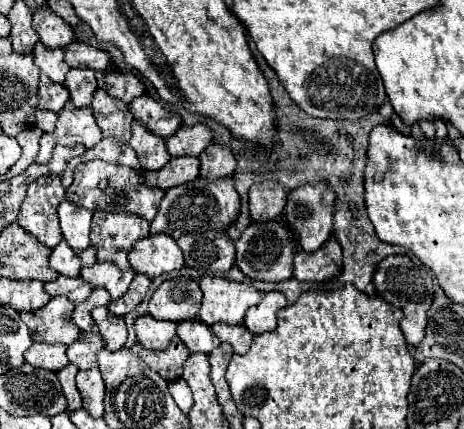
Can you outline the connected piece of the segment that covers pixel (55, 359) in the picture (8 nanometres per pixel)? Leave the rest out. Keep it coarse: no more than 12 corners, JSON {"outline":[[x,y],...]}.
{"outline":[[31,344],[25,362],[59,372],[69,364],[63,344]]}

